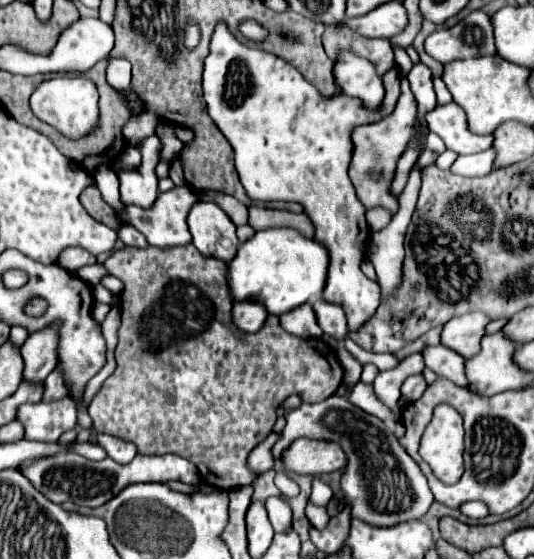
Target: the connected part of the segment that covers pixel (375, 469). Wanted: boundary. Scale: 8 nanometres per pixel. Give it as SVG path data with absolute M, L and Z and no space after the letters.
M331 395L321 403L301 403L287 411L285 419L287 425L272 447L275 459L281 459L285 447L299 437L341 443L343 451L351 457L351 473L341 479L345 501L351 503L351 517L363 519L375 527L393 527L403 521L419 519L431 507L433 495L417 463L409 459L407 451L381 419L355 407L347 397Z

